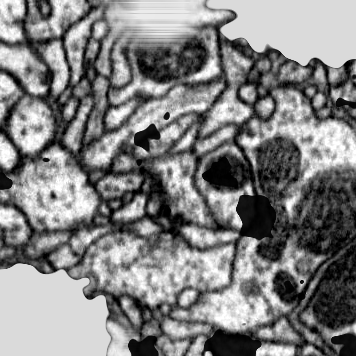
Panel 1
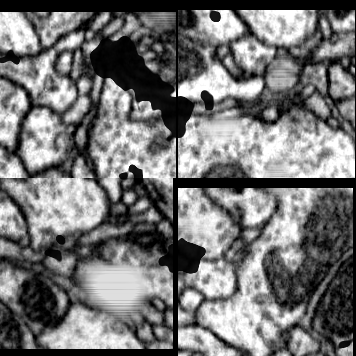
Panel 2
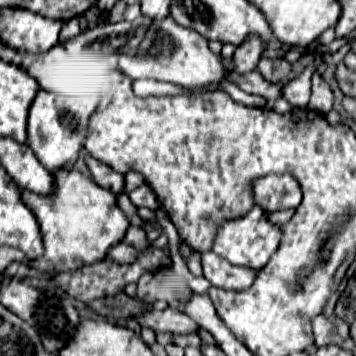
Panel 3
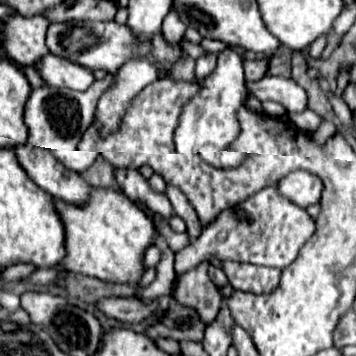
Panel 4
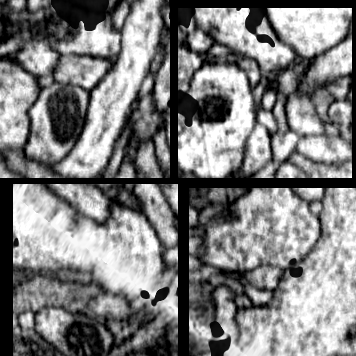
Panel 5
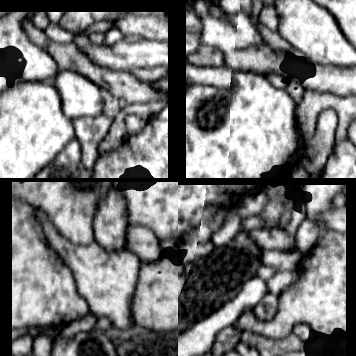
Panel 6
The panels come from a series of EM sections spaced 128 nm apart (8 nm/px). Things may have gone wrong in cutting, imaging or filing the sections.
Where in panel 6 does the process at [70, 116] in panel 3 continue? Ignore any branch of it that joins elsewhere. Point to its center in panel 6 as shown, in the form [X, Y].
[69, 195]

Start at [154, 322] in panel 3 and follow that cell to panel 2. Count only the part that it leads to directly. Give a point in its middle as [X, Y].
[195, 338]

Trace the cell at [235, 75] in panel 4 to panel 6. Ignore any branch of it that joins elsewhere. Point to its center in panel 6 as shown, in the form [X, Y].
[217, 152]

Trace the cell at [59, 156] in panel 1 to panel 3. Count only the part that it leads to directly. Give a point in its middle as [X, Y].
[80, 222]

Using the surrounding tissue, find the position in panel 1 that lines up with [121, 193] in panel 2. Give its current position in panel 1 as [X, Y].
[126, 200]

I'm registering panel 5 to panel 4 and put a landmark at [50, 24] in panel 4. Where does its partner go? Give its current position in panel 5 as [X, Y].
[48, 21]

